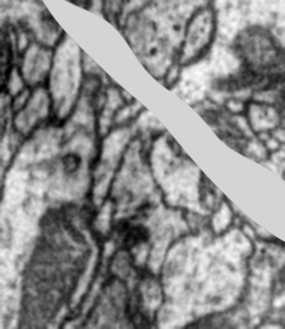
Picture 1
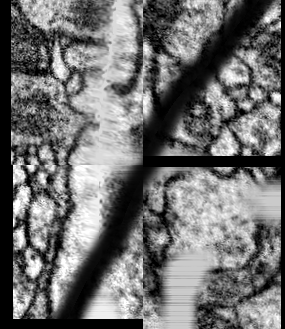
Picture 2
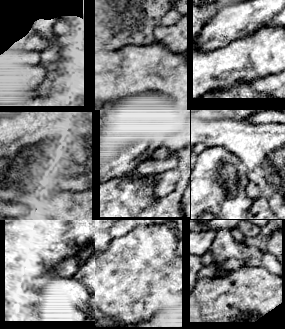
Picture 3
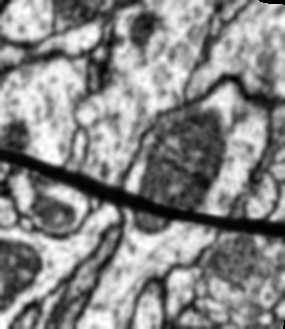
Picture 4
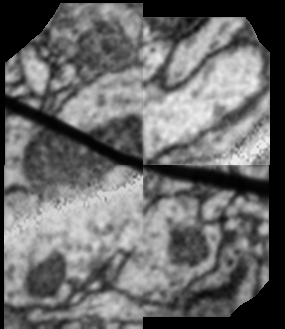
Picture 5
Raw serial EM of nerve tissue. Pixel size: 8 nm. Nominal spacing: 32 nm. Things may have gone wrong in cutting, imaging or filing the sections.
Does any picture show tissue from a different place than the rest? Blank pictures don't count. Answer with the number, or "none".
none

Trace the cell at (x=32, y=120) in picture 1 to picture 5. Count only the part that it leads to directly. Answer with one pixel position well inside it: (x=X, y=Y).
(x=151, y=59)

